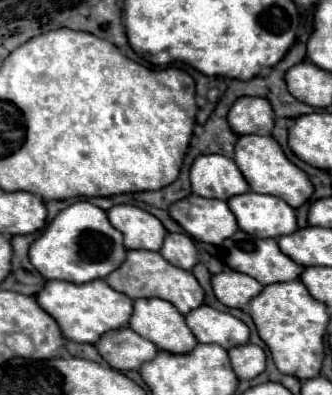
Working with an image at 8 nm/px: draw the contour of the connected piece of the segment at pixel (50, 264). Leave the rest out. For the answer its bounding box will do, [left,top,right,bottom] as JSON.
[28,201,126,285]

